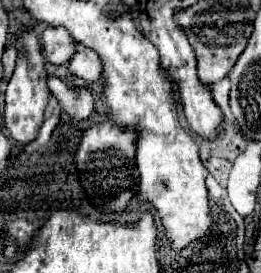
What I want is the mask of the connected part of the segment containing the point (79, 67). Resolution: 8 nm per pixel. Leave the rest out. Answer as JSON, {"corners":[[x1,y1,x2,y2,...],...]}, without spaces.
{"corners":[[77,46,77,54,69,62,69,70,75,76,79,76,85,82,89,82,89,84,103,80,103,64,101,64,101,58,93,50,89,50,85,46]]}

